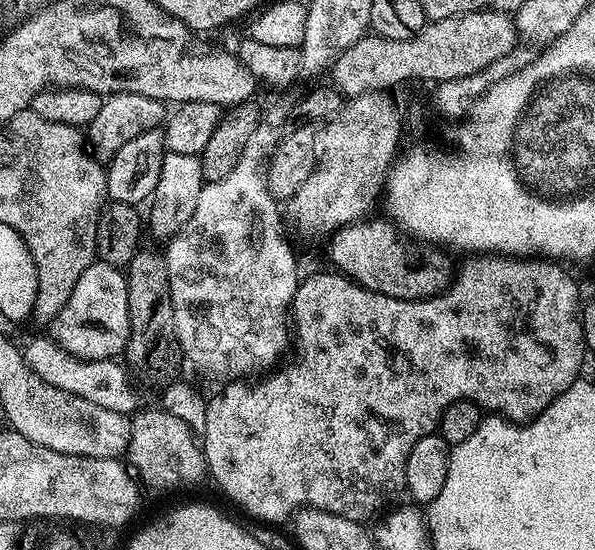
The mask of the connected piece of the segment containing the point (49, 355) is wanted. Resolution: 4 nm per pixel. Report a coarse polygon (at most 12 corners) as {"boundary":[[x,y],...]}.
{"boundary":[[50,337],[22,348],[33,373],[126,416],[140,410],[132,372],[78,359]]}

